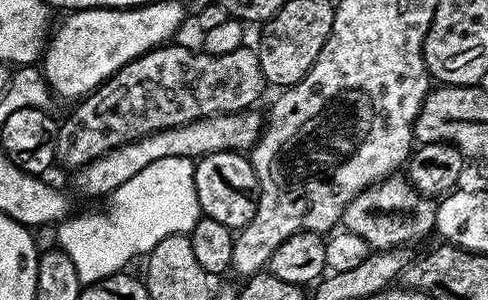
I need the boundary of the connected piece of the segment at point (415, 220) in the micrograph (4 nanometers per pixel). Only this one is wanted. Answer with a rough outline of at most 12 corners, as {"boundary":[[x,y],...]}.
{"boundary":[[407,178],[349,201],[342,227],[377,251],[435,228],[436,206]]}

